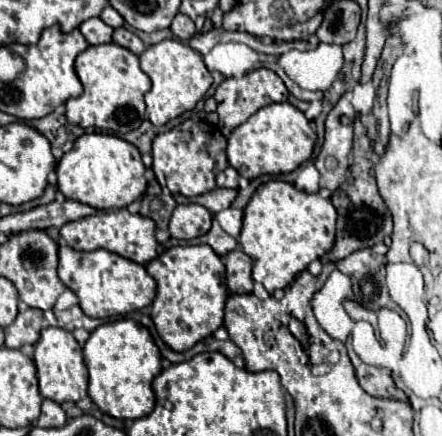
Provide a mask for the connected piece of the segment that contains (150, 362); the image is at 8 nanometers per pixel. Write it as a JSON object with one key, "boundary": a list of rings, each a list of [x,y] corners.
{"boundary":[[[130,318],[98,326],[84,344],[84,362],[90,374],[88,396],[104,414],[120,420],[136,420],[154,410],[152,380],[162,370],[162,356],[146,326]]]}

